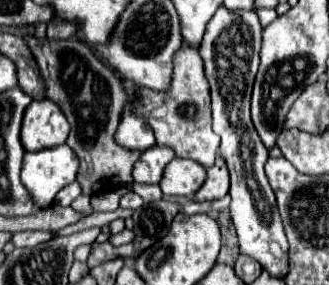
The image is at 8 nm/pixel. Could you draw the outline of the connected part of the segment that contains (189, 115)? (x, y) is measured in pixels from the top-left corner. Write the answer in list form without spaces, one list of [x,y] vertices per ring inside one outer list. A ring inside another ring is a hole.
[[[182,45],[182,49],[176,53],[172,89],[168,89],[168,93],[150,91],[144,87],[140,87],[138,93],[140,99],[134,109],[136,113],[142,113],[142,117],[146,117],[158,145],[172,147],[176,151],[176,157],[192,159],[204,167],[214,165],[220,141],[210,125],[210,87],[204,77],[204,65],[198,49]]]

